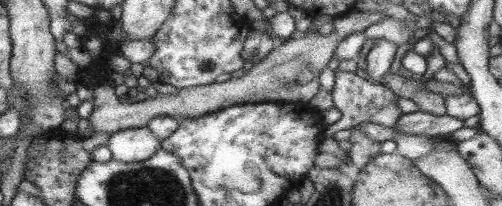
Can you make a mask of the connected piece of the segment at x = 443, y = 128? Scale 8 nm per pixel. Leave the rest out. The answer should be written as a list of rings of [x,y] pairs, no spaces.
[[[418,110],[414,113],[401,114],[392,128],[397,133],[432,136],[451,134],[456,129],[460,129],[462,123],[462,120],[450,117],[445,113],[434,115]]]

